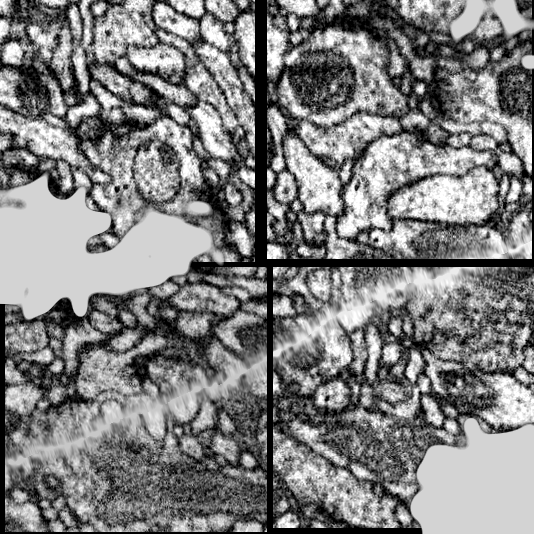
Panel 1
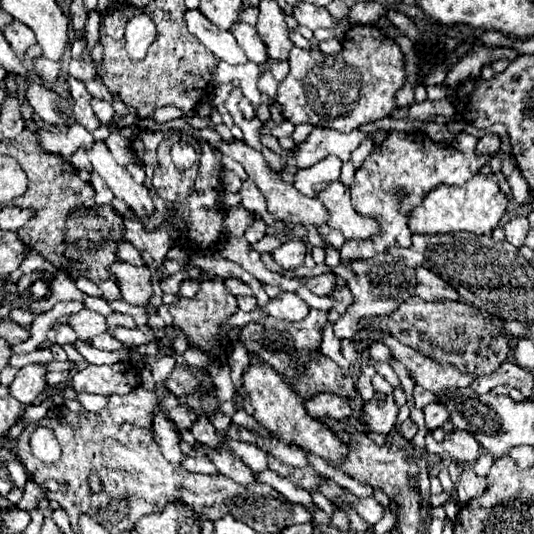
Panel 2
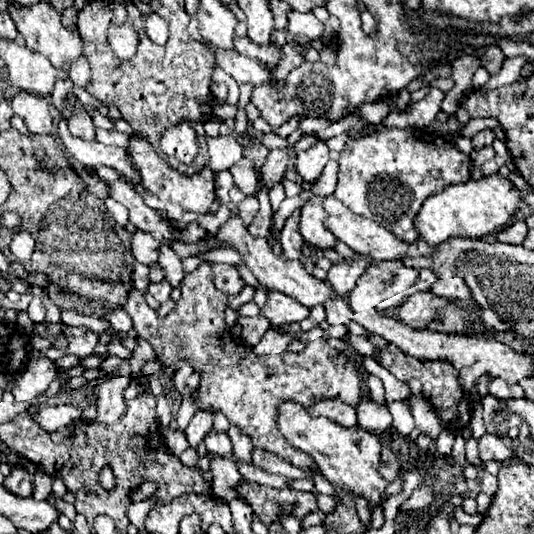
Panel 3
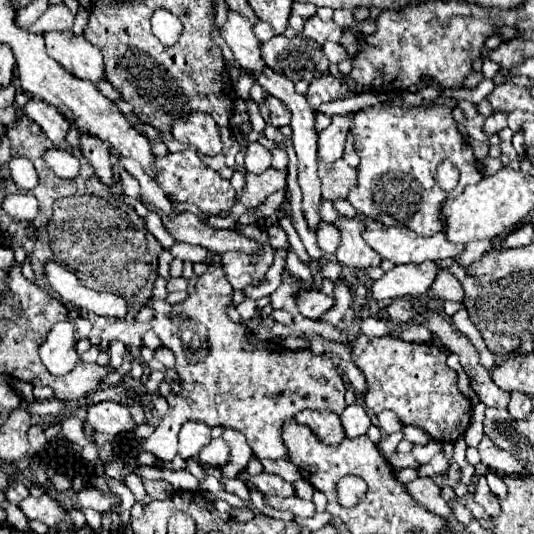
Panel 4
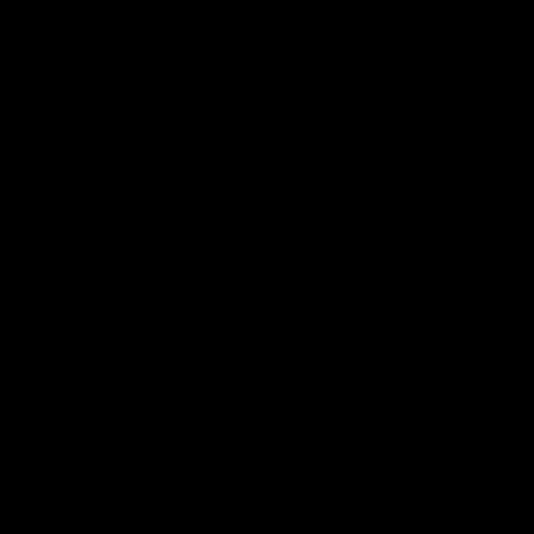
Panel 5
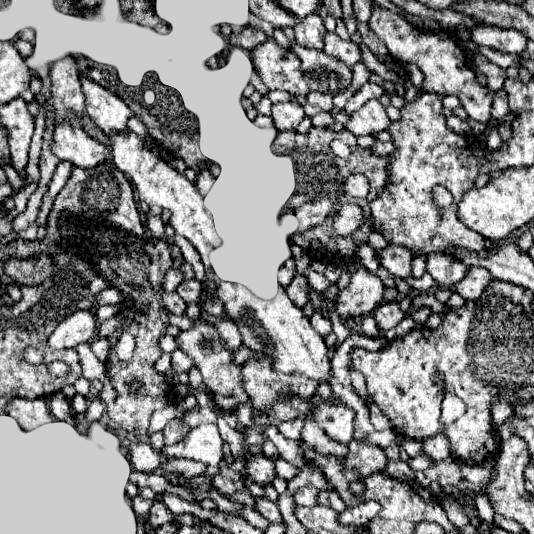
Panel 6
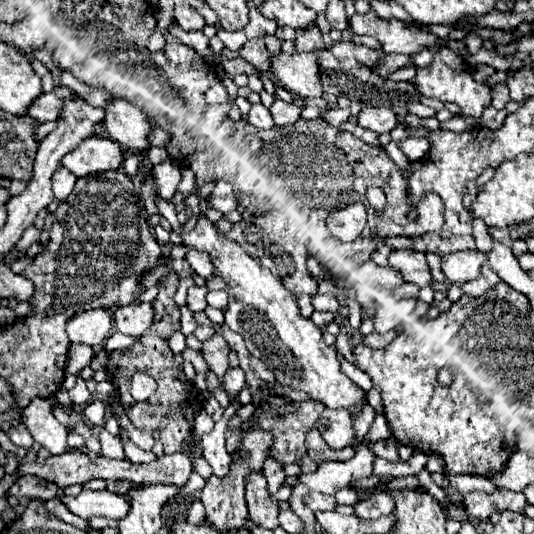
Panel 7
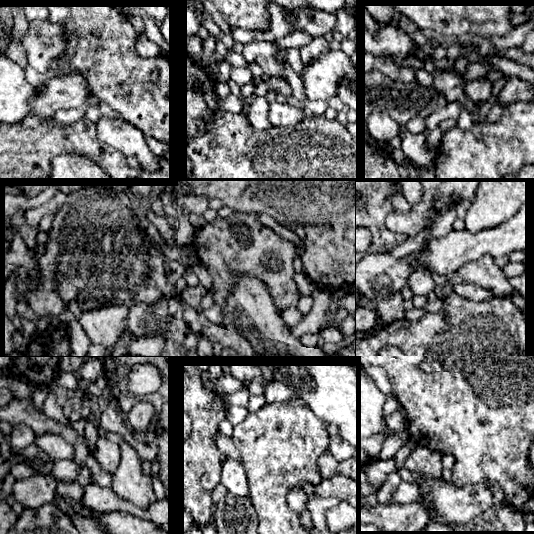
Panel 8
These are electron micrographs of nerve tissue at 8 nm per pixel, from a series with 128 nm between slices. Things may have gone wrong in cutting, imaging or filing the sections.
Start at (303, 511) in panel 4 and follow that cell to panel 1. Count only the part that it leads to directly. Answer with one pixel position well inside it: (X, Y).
(123, 483)

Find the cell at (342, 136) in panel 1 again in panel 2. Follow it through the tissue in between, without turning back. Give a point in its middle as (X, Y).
(322, 142)

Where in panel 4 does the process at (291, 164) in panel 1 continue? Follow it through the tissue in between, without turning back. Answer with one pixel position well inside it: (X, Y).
(400, 245)

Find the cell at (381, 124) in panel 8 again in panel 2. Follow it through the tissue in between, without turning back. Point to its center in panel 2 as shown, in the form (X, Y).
(310, 181)

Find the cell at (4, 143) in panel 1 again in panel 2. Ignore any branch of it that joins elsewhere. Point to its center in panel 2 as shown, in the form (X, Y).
(67, 144)

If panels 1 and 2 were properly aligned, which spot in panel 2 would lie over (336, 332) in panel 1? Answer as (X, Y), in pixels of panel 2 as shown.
(327, 342)

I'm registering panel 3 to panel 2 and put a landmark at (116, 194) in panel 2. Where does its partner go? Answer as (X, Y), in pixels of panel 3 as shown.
(103, 198)

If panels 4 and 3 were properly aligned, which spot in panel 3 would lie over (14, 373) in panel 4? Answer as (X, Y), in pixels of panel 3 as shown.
(3, 375)

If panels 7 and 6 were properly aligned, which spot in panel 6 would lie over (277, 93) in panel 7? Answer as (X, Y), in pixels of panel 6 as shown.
(280, 96)

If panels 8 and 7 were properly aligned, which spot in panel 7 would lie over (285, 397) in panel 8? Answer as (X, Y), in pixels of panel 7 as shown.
(273, 387)

